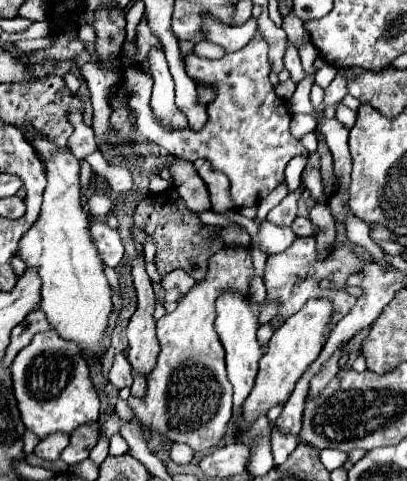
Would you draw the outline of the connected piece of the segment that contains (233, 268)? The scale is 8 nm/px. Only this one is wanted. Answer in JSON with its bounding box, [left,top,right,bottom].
[128,248,252,452]

